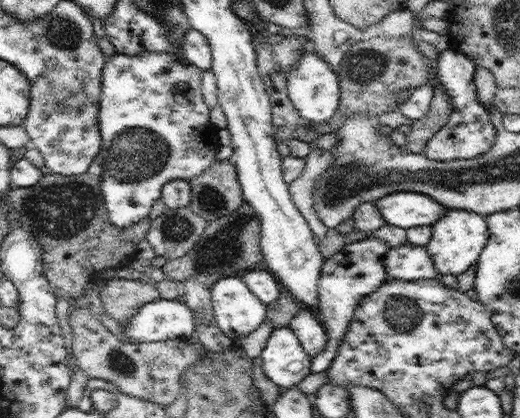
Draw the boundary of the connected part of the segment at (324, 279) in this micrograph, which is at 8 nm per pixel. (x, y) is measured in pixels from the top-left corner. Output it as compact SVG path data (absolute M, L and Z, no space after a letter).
M368 237L354 243L347 243L339 253L325 260L318 282L320 307L318 307L316 314L323 324L328 342L326 342L324 350L312 358L310 373L327 371L337 355L338 345L350 326L358 304L370 293L378 291L378 287L387 281L384 263L388 251L390 248L378 237Z

